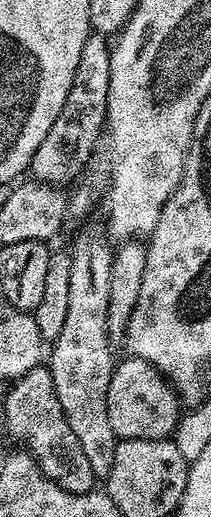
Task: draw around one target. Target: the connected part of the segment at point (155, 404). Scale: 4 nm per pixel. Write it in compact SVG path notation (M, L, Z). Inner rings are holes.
M129 355L128 360L121 359L110 378L108 387L108 413L110 426L120 440L166 440L173 435L176 424L182 415L182 401L176 394L176 389L161 372L150 362Z

